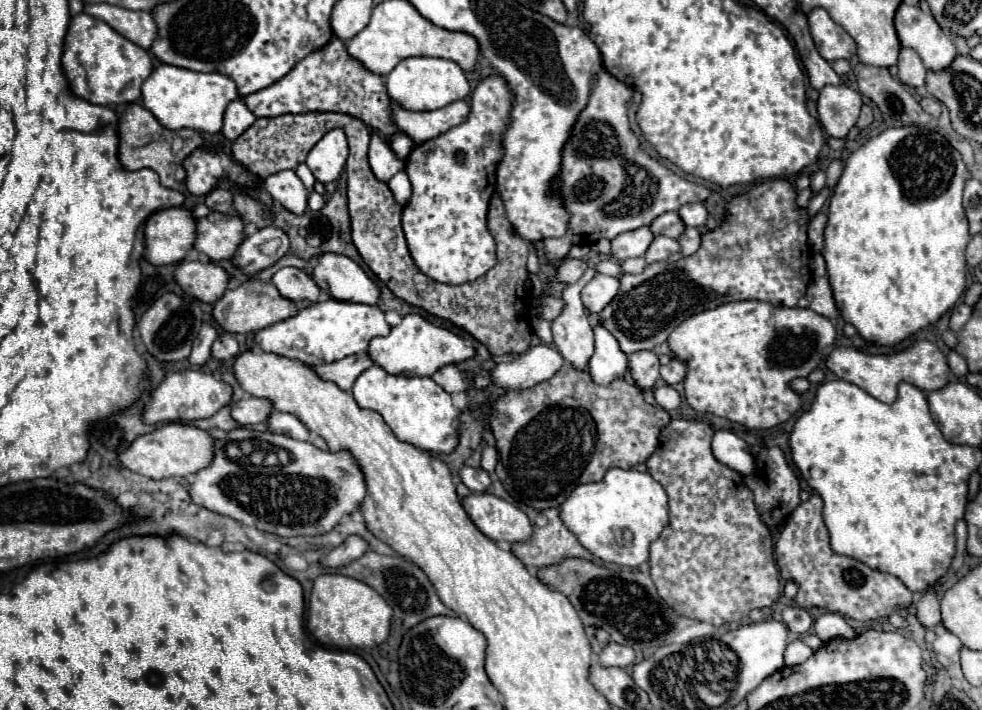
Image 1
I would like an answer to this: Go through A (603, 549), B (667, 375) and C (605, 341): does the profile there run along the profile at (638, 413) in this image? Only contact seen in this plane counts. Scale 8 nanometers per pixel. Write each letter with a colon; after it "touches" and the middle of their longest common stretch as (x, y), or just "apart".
A: touches (596, 481)
B: apart
C: touches (597, 382)

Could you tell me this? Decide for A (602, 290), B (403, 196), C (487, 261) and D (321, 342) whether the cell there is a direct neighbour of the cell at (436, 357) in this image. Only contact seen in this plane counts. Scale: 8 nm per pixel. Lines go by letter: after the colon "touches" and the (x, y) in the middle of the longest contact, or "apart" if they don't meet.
A: apart
B: apart
C: apart
D: touches (377, 336)

